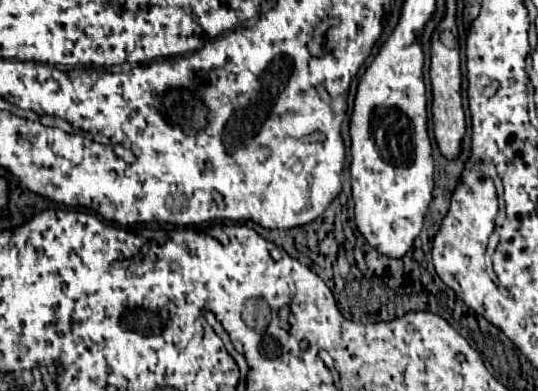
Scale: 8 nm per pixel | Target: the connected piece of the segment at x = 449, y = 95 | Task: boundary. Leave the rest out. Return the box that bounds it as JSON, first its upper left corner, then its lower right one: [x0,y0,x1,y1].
[432,31,466,160]

